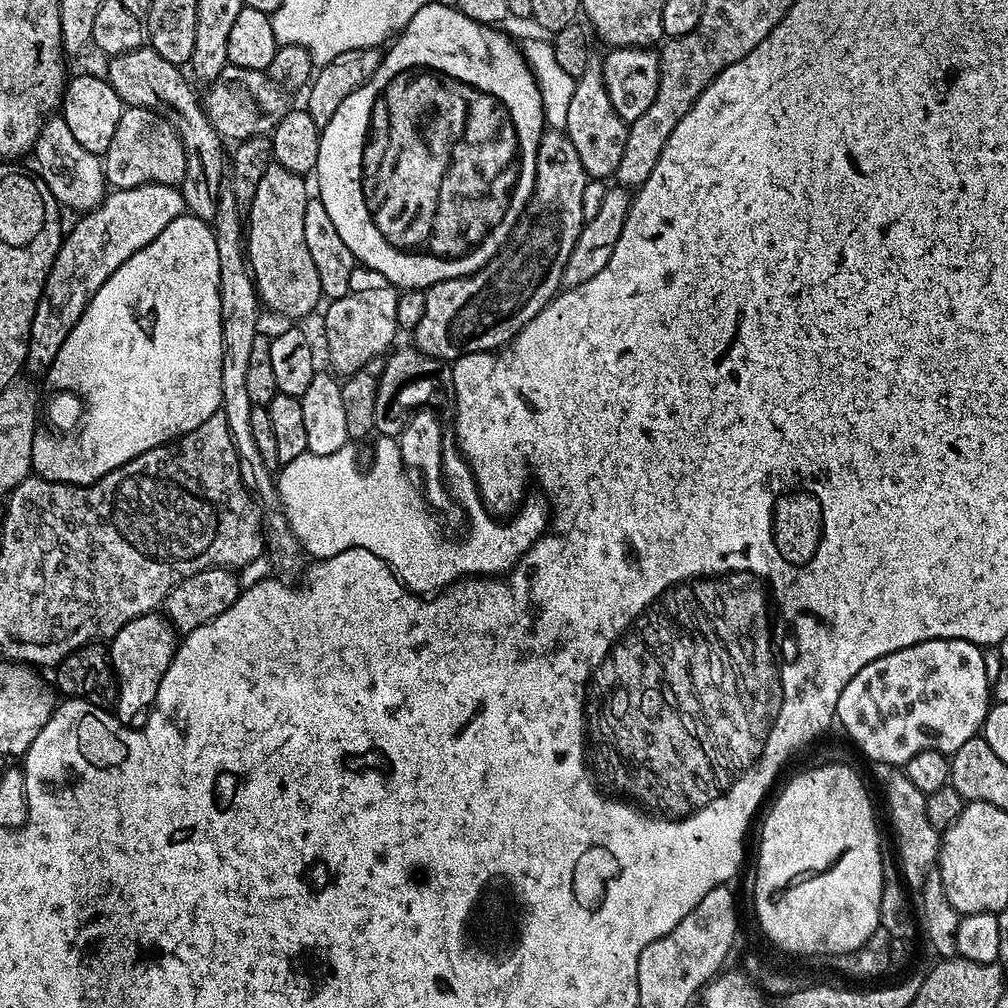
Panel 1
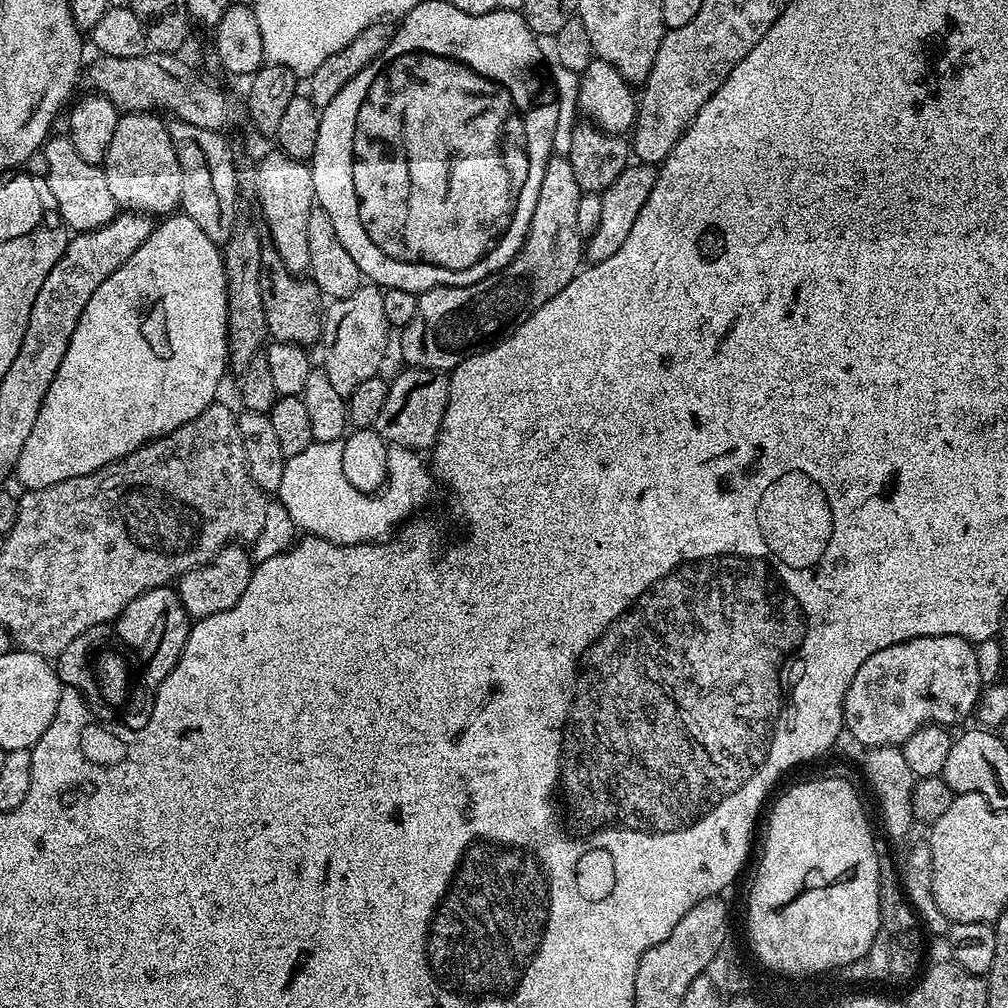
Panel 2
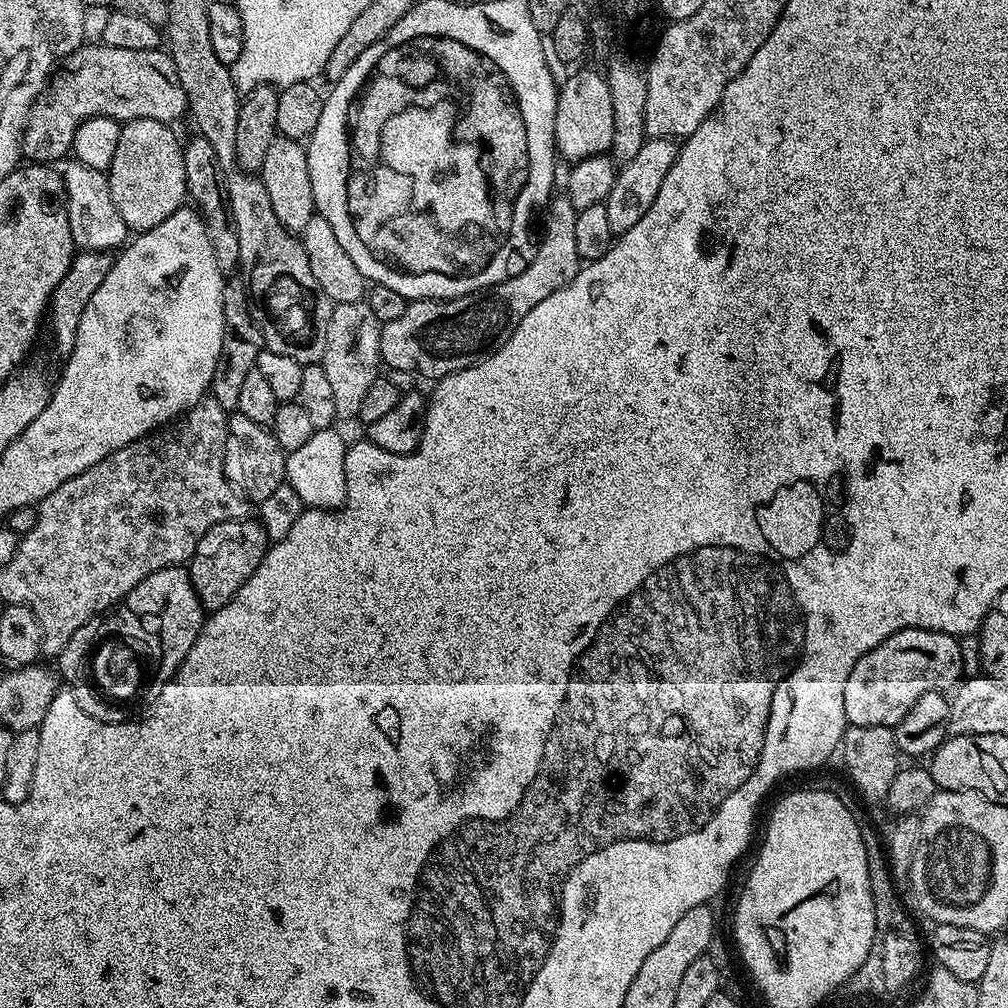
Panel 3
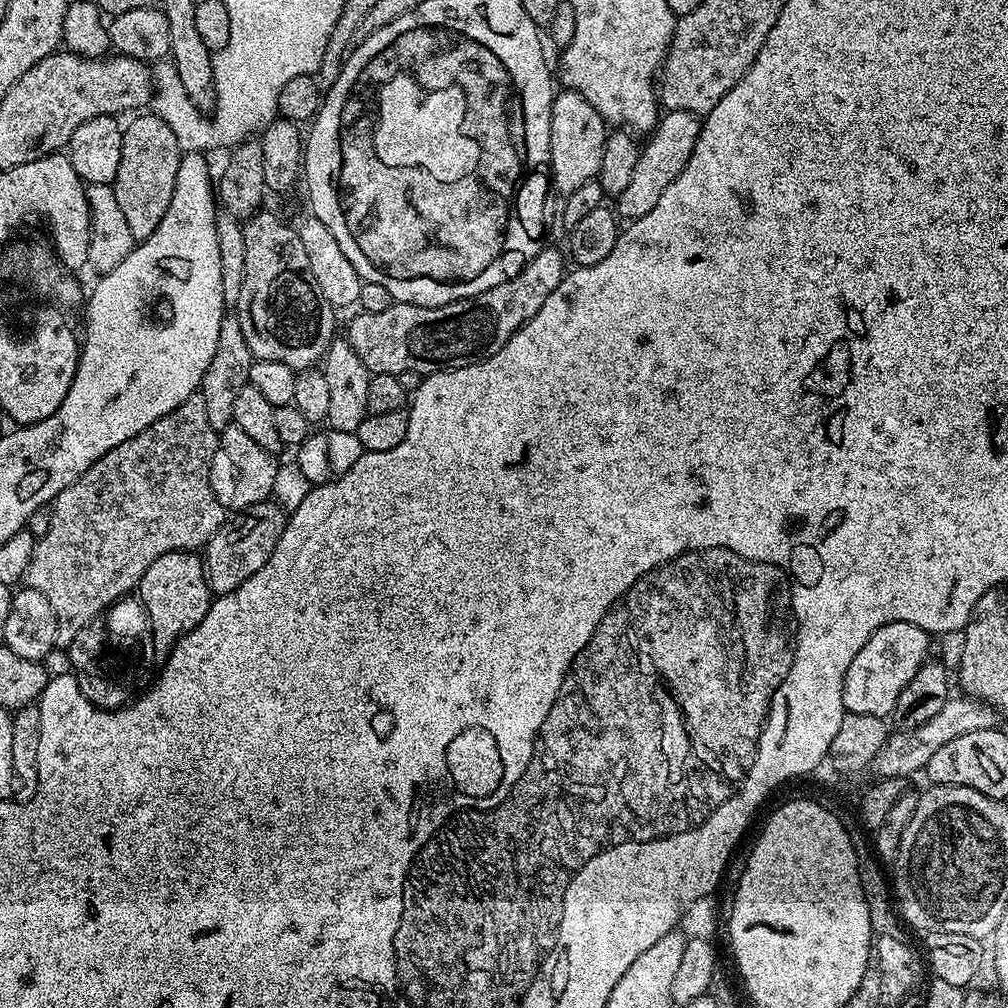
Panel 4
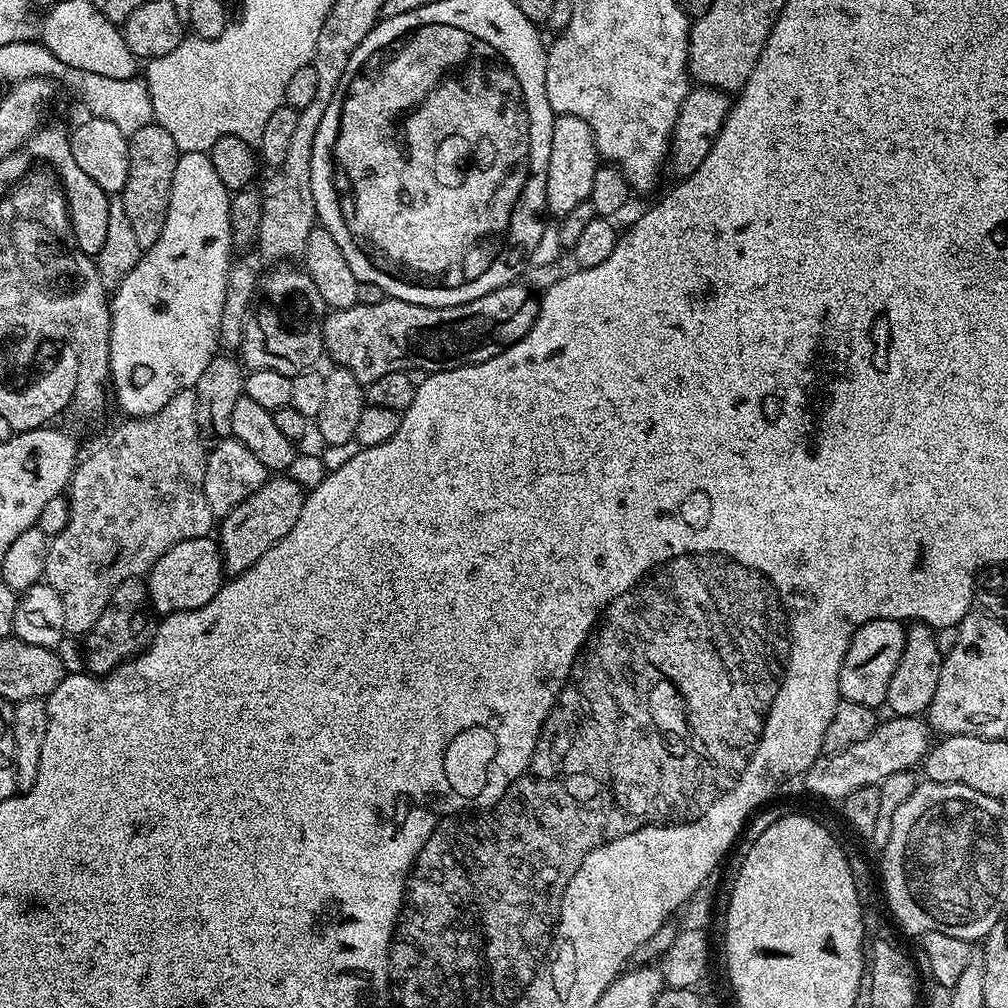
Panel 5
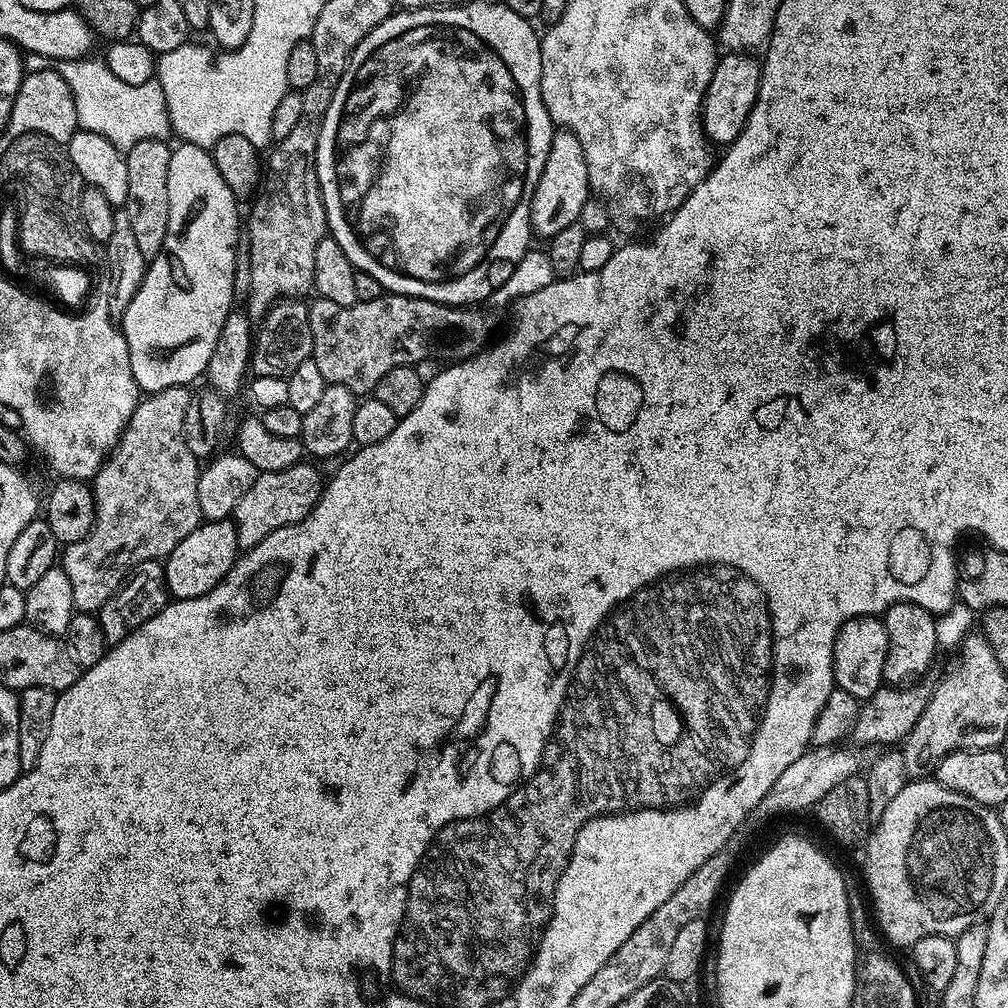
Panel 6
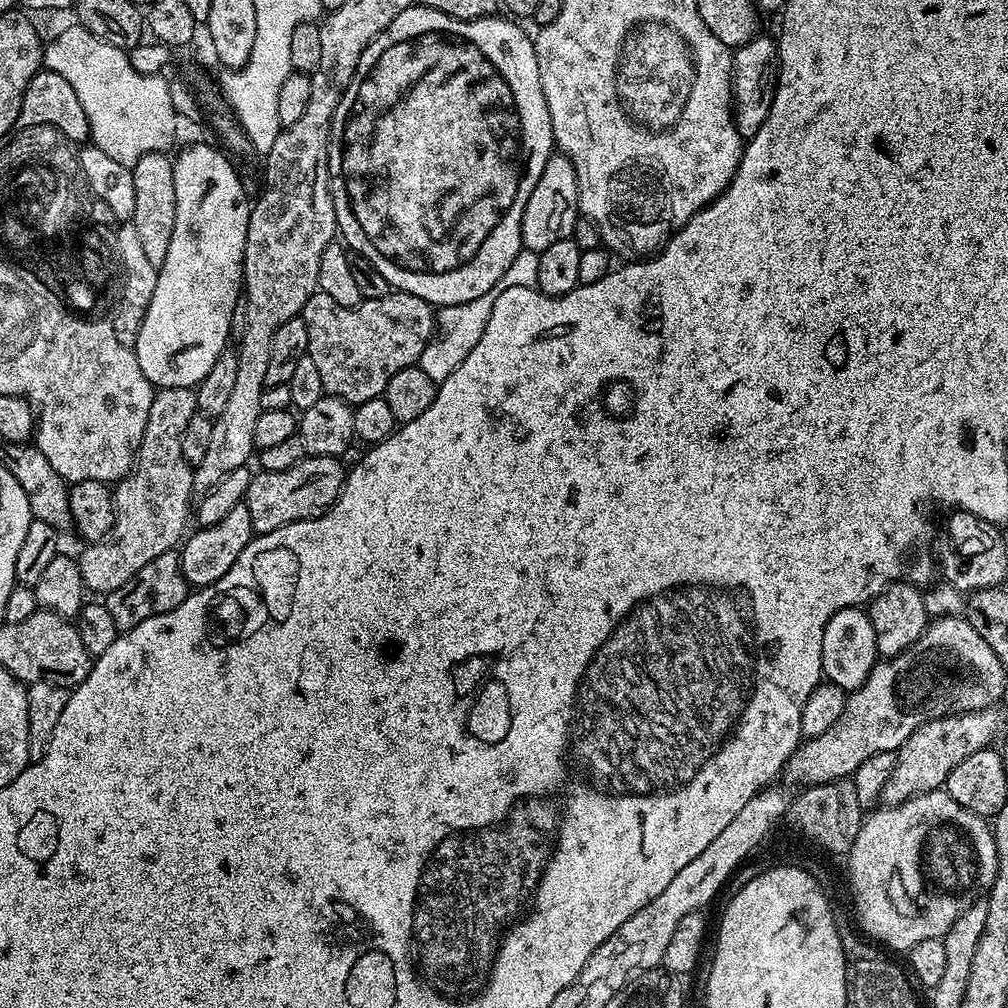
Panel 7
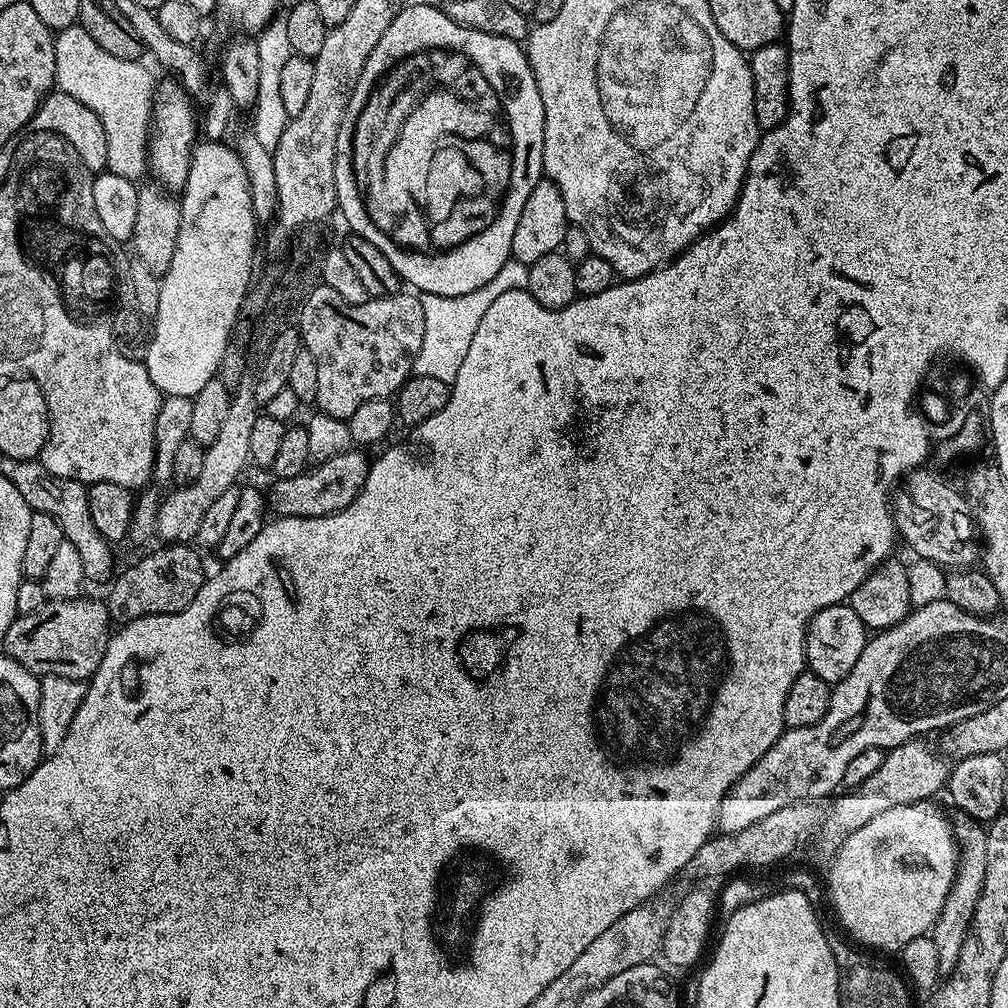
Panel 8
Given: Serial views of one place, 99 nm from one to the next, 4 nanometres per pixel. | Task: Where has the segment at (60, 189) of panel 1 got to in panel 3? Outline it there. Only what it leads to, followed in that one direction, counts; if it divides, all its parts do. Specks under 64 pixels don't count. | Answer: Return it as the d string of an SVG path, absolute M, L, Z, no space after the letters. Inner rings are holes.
M73 159L71 163L63 165L65 168L62 168L62 179L72 240L77 249L85 252L115 253L129 243L130 229L126 226L126 222L122 222L122 214L118 214L118 206L114 206L108 174L90 170L90 166L77 159Z

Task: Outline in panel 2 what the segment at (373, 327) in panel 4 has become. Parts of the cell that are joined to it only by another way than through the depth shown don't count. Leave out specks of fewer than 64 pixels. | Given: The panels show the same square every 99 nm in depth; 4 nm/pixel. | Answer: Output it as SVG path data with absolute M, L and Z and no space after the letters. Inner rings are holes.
M553 154L549 156L546 166L544 167L544 173L542 174L542 186L538 190L538 202L534 206L534 218L528 227L528 237L524 239L524 245L520 247L520 253L501 271L493 272L491 276L482 278L473 284L467 284L466 286L450 286L449 288L431 288L430 290L419 293L416 297L418 310L414 310L414 319L410 321L410 326L406 326L399 333L400 352L404 355L405 360L403 363L414 368L431 368L438 372L447 373L449 370L458 367L467 356L473 356L475 352L482 352L485 348L495 346L499 344L500 341L505 340L519 324L526 322L526 318L532 316L534 310L538 310L543 304L550 302L550 298L554 298L554 294L561 292L582 268L582 237L578 230L578 202L580 201L581 195L580 187L574 178L574 170L570 167L567 155L561 154L561 156L559 156L559 154Z

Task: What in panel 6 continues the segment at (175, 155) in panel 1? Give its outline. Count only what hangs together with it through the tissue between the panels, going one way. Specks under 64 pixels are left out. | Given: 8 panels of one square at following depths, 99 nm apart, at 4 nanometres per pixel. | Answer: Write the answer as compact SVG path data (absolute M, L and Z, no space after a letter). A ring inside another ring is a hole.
M147 140L127 149L130 170L130 200L136 209L130 215L134 226L134 242L145 260L152 261L166 242L166 226L170 222L170 198L166 195L166 170L170 170L172 148L168 140Z

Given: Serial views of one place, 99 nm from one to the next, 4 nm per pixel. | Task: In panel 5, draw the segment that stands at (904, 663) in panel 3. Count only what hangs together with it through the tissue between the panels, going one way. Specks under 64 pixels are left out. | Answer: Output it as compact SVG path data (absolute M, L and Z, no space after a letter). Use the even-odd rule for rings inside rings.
M871 620L856 631L840 671L840 694L843 699L874 709L884 704L890 678L894 678L894 670L898 670L898 662L902 658L905 631L905 625L898 620Z

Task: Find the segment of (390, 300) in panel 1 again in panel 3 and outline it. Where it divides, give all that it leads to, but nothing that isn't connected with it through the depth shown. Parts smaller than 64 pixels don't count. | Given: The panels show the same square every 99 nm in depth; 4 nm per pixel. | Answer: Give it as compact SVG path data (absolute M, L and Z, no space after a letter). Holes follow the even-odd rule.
M364 300L333 307L330 314L330 330L326 330L326 350L322 363L334 393L334 410L341 421L355 421L359 417L364 395L381 375L380 329L381 325Z

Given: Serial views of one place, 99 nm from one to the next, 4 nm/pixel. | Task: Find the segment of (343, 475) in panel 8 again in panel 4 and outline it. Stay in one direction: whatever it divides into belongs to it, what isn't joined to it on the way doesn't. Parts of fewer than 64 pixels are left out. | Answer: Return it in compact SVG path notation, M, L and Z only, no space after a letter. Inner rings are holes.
M271 499L258 502L249 508L241 508L225 519L224 525L208 539L202 549L208 586L216 596L225 596L238 590L238 586L242 586L242 582L246 582L250 574L258 574L258 570L266 566L270 554L274 554L274 546L278 546L278 538L282 538L285 523L284 509Z

